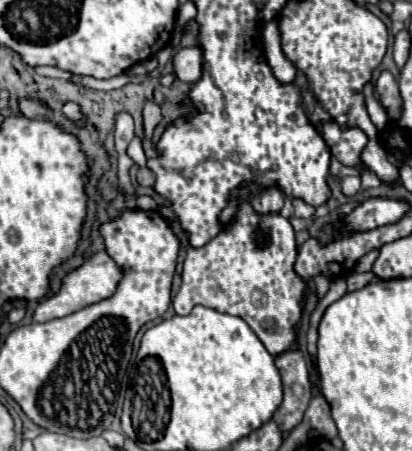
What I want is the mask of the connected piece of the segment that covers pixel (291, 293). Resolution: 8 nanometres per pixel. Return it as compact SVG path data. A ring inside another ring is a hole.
M245 189L233 191L231 203L221 213L221 221L229 225L227 231L221 231L215 239L211 239L205 247L189 247L185 261L183 261L183 285L173 299L173 307L177 315L187 315L195 305L211 307L221 313L237 315L245 319L245 323L255 331L261 339L265 349L275 355L275 365L283 379L283 401L275 411L273 419L281 427L281 431L291 431L295 425L301 423L303 413L311 401L311 381L309 381L309 367L303 351L295 345L295 323L301 319L301 299L305 295L305 283L297 277L293 263L297 259L297 245L295 245L295 231L287 219L279 213L257 215L249 203L249 195Z

